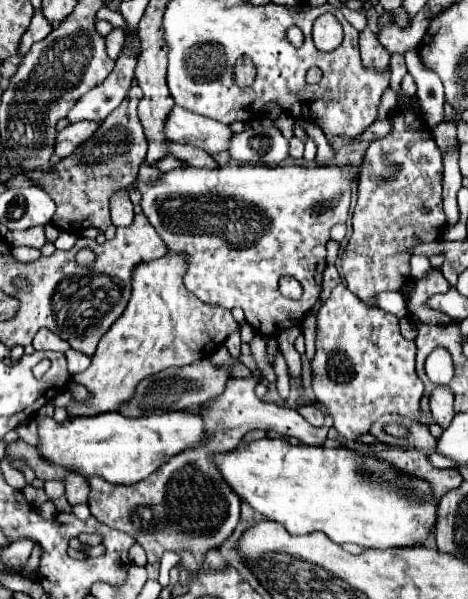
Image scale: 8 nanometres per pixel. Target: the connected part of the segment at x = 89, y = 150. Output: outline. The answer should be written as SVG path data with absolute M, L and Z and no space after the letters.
M133 82L127 100L123 100L123 104L119 104L119 108L115 108L115 112L111 112L111 116L101 122L101 126L89 140L85 140L67 158L55 162L51 170L19 170L29 180L39 178L41 188L45 188L45 192L55 200L57 212L53 216L53 224L59 230L73 232L95 226L105 232L111 226L109 198L113 192L129 188L137 180L137 170L147 154L147 138L137 118L137 104L141 96L141 88L137 86L137 82Z

